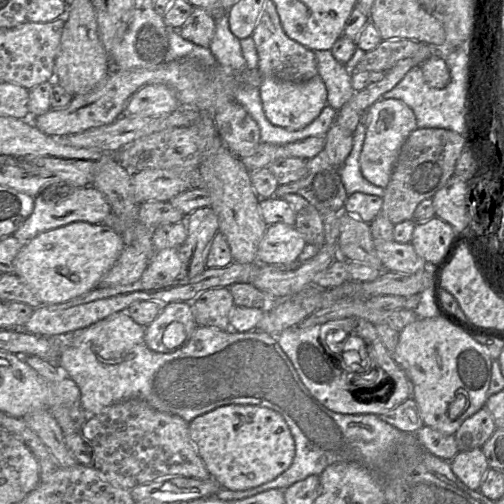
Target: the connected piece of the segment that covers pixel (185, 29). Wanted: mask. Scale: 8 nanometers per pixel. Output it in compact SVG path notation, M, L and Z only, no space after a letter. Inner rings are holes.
M193 7L187 22L178 29L186 40L209 47L216 29L216 19L205 9Z

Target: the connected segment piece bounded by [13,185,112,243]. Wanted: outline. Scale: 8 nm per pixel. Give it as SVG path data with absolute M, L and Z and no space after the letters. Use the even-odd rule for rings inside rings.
M54 185L47 187L39 196L34 197L34 209L31 215L19 226L13 235L27 243L37 235L76 221L100 224L112 213L111 206L102 192L94 186L71 187ZM53 188L50 192L49 190Z

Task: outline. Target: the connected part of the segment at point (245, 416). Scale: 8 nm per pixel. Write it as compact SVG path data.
M221 406L190 421L189 433L211 478L231 491L251 489L272 481L290 467L295 456L295 442L286 421L265 407Z

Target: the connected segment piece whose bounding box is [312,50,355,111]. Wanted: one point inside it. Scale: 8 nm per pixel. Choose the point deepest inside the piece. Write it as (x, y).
(337, 78)

